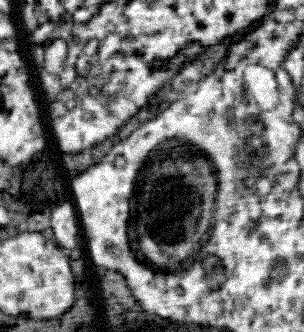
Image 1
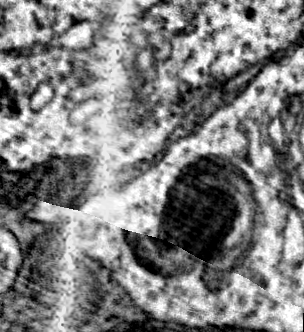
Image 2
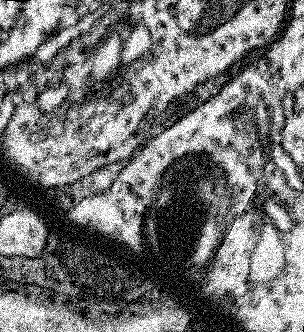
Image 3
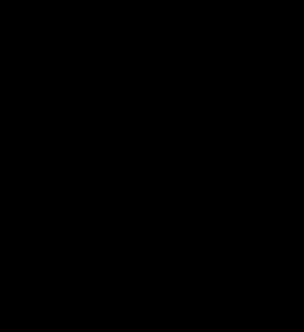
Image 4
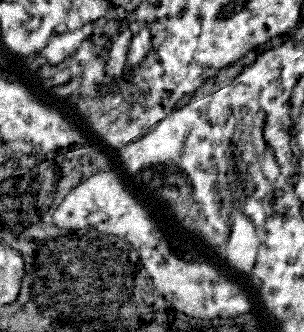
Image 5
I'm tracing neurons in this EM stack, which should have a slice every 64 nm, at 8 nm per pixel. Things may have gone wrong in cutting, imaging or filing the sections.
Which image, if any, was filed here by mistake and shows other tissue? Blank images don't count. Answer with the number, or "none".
none

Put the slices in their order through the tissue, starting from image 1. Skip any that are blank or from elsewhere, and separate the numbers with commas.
1, 2, 5, 3

